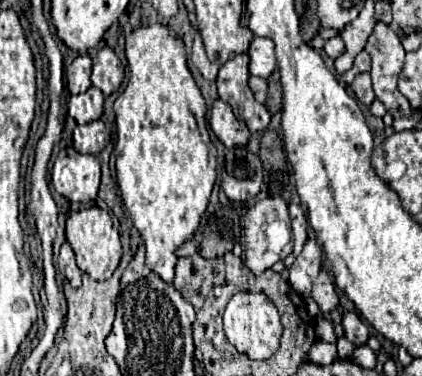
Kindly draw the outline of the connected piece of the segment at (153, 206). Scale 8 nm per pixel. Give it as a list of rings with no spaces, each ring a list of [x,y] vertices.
[[[149,26],[133,30],[127,38],[127,62],[129,80],[125,90],[115,100],[115,172],[121,190],[121,200],[139,230],[147,248],[147,266],[159,274],[167,284],[173,282],[177,254],[175,250],[189,240],[201,222],[201,214],[207,210],[211,190],[217,178],[217,148],[207,130],[207,106],[201,90],[197,88],[185,58],[183,40],[177,38],[167,26]]]

